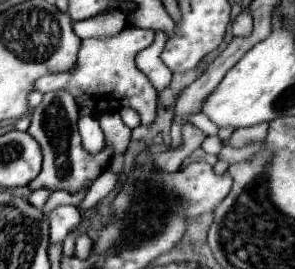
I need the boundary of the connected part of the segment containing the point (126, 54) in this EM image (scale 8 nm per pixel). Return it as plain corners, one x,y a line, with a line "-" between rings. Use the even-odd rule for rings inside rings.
126,25
120,33
112,37
94,37
94,39
84,39
80,53
78,53
78,67
74,73
52,73
42,79
38,79
36,89
40,93
56,91
56,89
68,89
76,97
80,113
102,113
114,107
132,107
140,113
142,123
152,123
156,117
156,99
158,93
150,79
136,67
134,57
152,45
154,41
154,31
150,29
138,29
134,25

